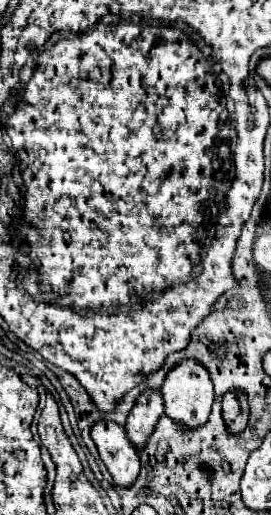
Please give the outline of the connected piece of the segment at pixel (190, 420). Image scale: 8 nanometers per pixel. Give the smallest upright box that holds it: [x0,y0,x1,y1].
[161,359,213,429]

